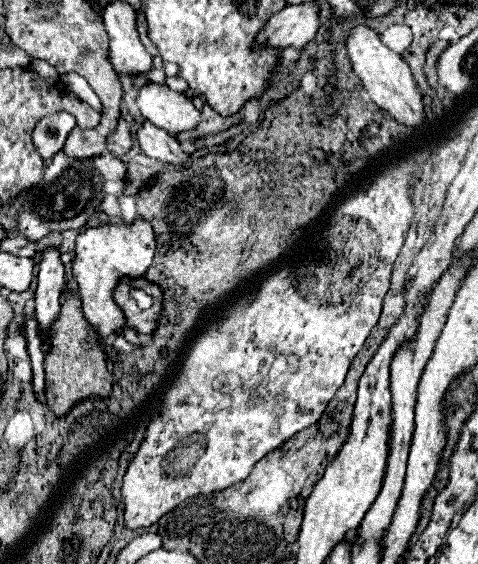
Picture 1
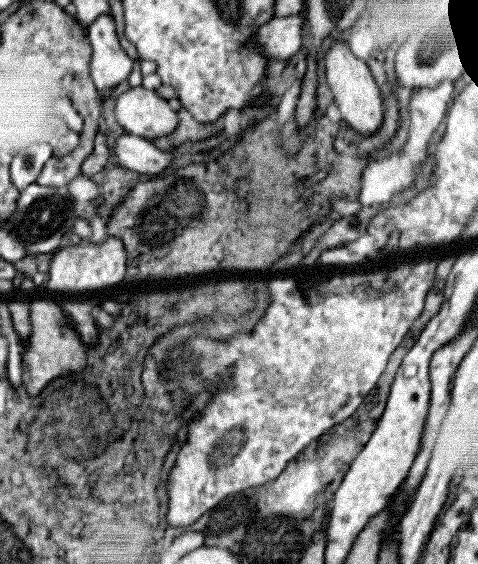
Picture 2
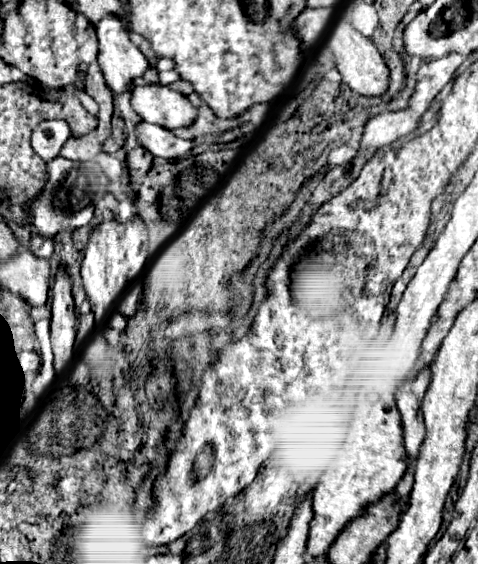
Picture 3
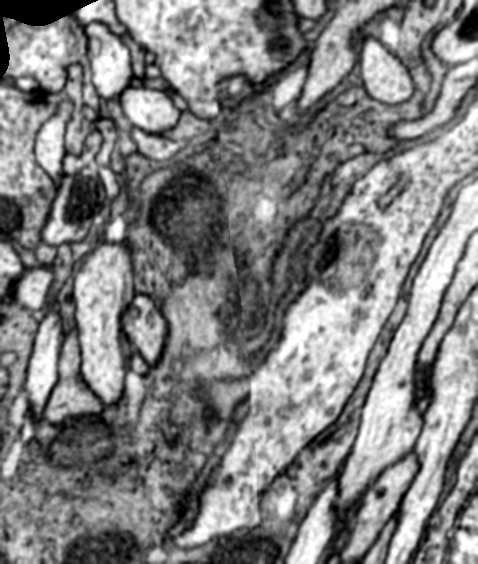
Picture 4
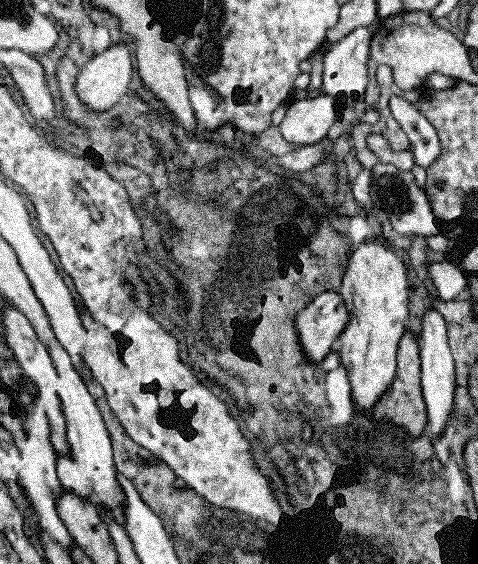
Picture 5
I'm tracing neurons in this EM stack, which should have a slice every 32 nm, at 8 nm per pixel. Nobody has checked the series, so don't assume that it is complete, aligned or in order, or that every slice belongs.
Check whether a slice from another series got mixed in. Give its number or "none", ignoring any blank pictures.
none

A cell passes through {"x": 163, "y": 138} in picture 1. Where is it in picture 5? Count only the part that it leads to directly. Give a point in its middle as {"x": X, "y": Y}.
{"x": 305, "y": 158}

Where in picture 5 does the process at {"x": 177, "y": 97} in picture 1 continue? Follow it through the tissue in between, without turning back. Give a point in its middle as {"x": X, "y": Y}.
{"x": 307, "y": 123}

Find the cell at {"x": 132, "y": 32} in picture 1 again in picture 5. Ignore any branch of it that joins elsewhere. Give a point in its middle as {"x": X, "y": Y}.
{"x": 344, "y": 76}

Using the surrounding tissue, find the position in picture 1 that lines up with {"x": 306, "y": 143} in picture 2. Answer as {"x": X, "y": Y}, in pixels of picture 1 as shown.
{"x": 336, "y": 125}

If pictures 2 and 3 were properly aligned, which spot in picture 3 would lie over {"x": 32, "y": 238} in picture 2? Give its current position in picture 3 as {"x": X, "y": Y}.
{"x": 64, "y": 209}

